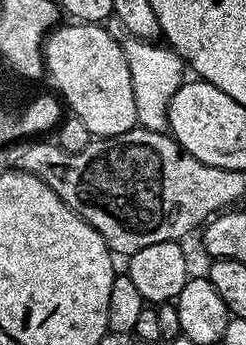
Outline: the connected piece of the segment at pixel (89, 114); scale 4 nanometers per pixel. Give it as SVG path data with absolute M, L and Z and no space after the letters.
M66 22L54 29L46 38L46 47L44 49L44 68L48 73L48 80L55 84L57 95L64 101L65 107L69 109L73 115L80 118L80 122L84 122L84 126L88 126L91 137L101 138L103 136L119 136L125 132L131 132L136 127L138 119L136 118L136 98L132 98L132 74L128 74L128 62L124 62L124 50L120 50L120 46L112 38L112 34L102 24L83 24L81 22Z

